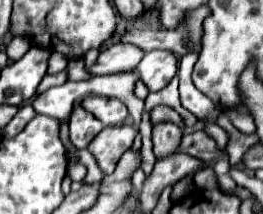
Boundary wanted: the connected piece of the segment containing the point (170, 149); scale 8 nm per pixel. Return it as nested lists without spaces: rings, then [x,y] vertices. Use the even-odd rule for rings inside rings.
[[[161,121],[157,125],[153,125],[153,151],[157,155],[157,159],[175,153],[177,151],[177,143],[181,139],[181,127],[177,127],[171,121]]]

